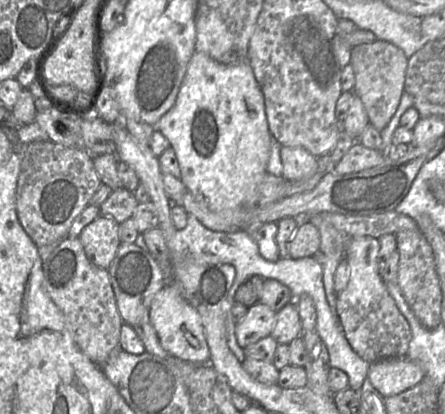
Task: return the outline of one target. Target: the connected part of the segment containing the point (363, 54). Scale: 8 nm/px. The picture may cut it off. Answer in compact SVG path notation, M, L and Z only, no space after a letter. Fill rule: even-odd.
M376 39L372 43L355 46L350 63L355 74L353 92L361 99L370 124L382 131L395 114L404 92L408 58L396 45Z

